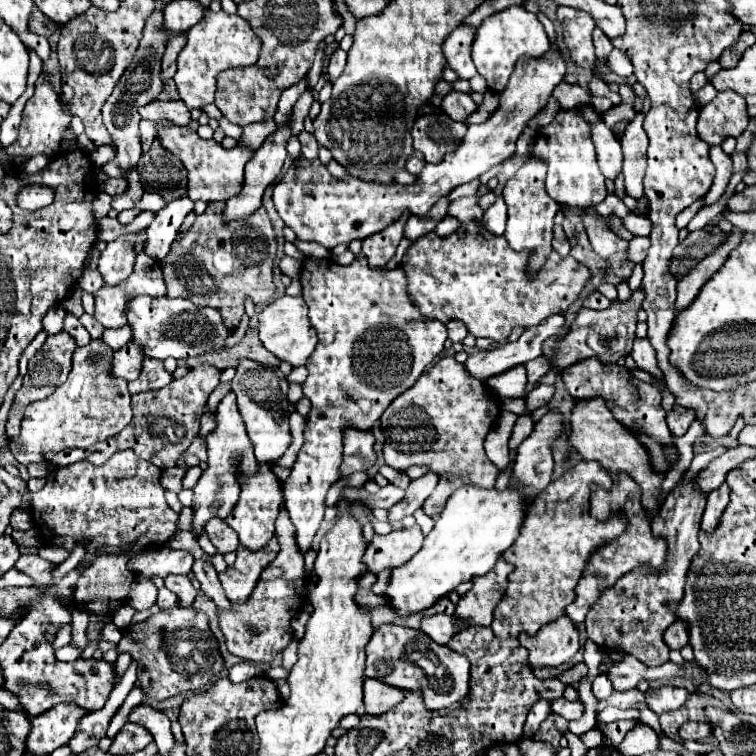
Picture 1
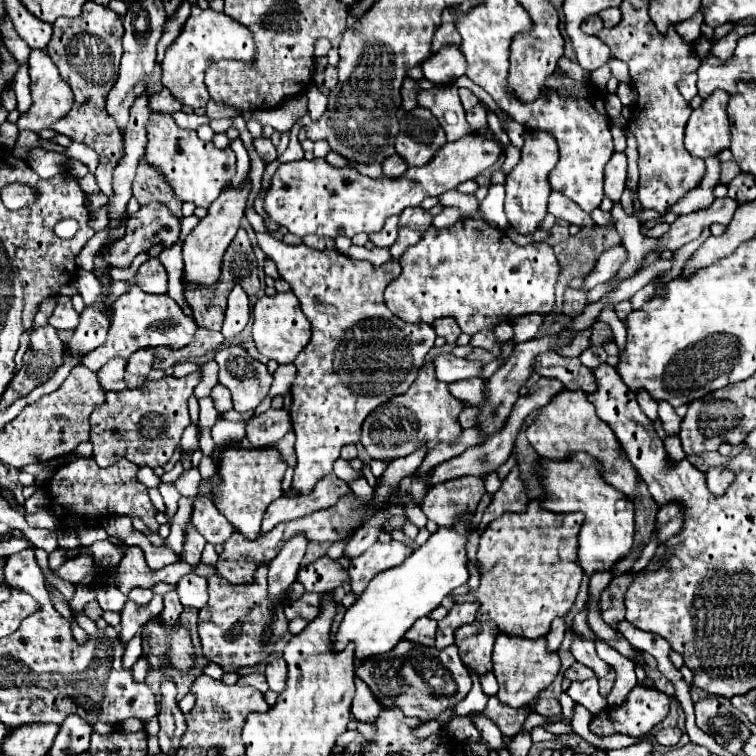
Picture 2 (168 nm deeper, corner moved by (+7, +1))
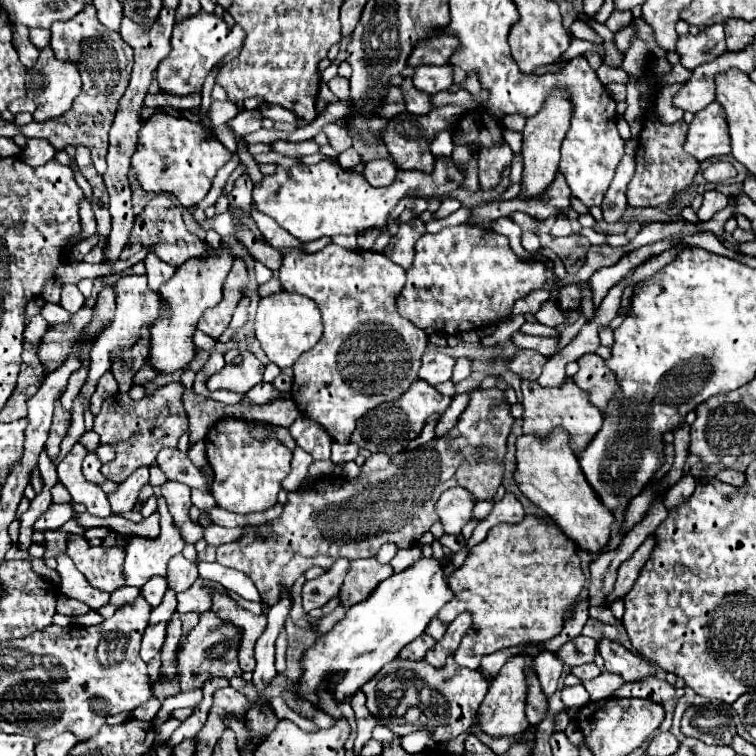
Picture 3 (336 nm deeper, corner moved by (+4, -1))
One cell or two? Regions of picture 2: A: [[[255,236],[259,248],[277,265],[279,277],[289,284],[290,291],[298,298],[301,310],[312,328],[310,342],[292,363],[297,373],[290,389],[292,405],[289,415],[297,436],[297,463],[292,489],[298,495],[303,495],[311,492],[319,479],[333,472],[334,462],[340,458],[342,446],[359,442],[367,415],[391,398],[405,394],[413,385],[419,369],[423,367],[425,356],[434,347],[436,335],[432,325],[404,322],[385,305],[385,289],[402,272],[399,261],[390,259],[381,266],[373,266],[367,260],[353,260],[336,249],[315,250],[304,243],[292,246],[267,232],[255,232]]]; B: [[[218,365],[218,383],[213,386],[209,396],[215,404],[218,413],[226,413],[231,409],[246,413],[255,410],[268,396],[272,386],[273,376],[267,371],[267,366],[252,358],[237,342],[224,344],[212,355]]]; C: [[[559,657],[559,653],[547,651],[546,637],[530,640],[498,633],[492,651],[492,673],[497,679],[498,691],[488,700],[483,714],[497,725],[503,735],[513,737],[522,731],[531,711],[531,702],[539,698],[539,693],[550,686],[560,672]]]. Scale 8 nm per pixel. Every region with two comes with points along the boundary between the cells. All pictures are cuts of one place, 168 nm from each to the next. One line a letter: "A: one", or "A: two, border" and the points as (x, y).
A: one
B: two, border (217, 383), (221, 383), (228, 389), (234, 408)
C: two, border (496, 695), (501, 702), (511, 707), (529, 707)

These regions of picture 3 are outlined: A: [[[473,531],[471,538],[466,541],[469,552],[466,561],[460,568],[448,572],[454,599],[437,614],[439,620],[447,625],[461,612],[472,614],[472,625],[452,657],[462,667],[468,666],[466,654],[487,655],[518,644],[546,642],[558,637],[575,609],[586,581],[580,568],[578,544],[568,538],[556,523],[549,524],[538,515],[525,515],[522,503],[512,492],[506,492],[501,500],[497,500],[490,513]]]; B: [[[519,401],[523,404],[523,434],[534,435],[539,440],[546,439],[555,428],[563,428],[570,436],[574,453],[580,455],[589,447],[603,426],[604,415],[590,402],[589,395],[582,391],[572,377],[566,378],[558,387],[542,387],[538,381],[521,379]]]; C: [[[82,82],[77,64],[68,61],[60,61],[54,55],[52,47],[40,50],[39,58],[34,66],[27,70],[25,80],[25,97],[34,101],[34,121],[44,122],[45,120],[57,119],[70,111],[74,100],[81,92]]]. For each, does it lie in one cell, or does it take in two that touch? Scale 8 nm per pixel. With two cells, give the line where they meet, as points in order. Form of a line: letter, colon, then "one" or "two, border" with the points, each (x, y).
A: two, border (525, 515), (517, 523), (497, 523), (481, 541), (468, 550)
B: one
C: one

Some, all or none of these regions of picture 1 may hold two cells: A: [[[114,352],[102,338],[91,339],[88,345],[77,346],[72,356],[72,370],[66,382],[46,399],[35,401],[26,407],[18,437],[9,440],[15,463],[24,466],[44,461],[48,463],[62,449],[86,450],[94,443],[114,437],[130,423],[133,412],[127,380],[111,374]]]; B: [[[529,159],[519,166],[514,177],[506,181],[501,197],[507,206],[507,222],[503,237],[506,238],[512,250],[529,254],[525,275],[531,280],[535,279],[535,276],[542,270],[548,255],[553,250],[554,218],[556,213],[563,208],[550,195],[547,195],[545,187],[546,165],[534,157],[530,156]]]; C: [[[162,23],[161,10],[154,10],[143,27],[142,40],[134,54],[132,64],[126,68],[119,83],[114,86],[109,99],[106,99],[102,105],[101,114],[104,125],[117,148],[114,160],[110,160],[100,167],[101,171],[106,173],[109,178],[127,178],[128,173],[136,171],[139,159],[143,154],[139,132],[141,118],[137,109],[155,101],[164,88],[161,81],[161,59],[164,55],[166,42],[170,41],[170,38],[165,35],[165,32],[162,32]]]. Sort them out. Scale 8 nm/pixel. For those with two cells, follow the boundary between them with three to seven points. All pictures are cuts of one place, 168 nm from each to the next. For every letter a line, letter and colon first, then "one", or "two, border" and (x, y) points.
A: one
B: one
C: one

